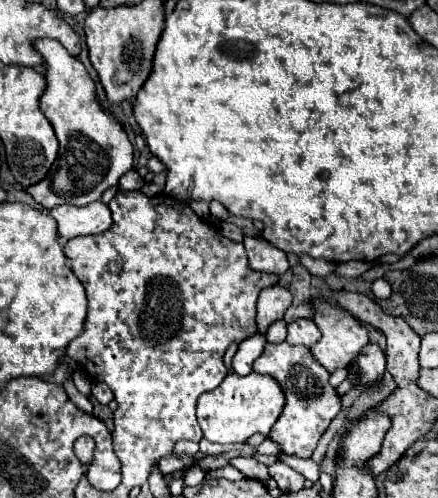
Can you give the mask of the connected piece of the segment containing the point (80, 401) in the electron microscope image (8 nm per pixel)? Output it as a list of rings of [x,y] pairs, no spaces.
[[[66,382],[64,386],[66,386],[66,390],[68,390],[66,394],[68,394],[68,396],[70,396],[70,400],[76,404],[76,408],[80,408],[80,410],[82,410],[82,412],[86,412],[86,414],[92,414],[92,402],[76,390],[74,382]]]

